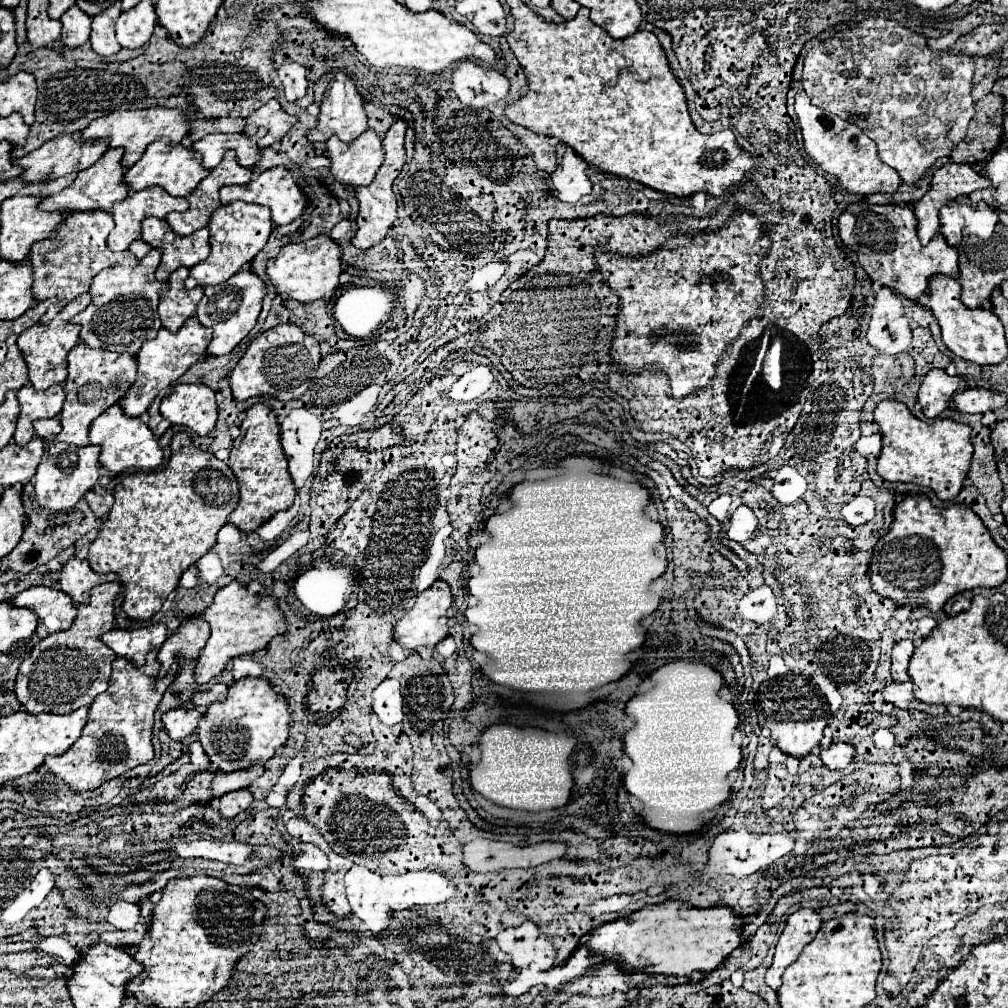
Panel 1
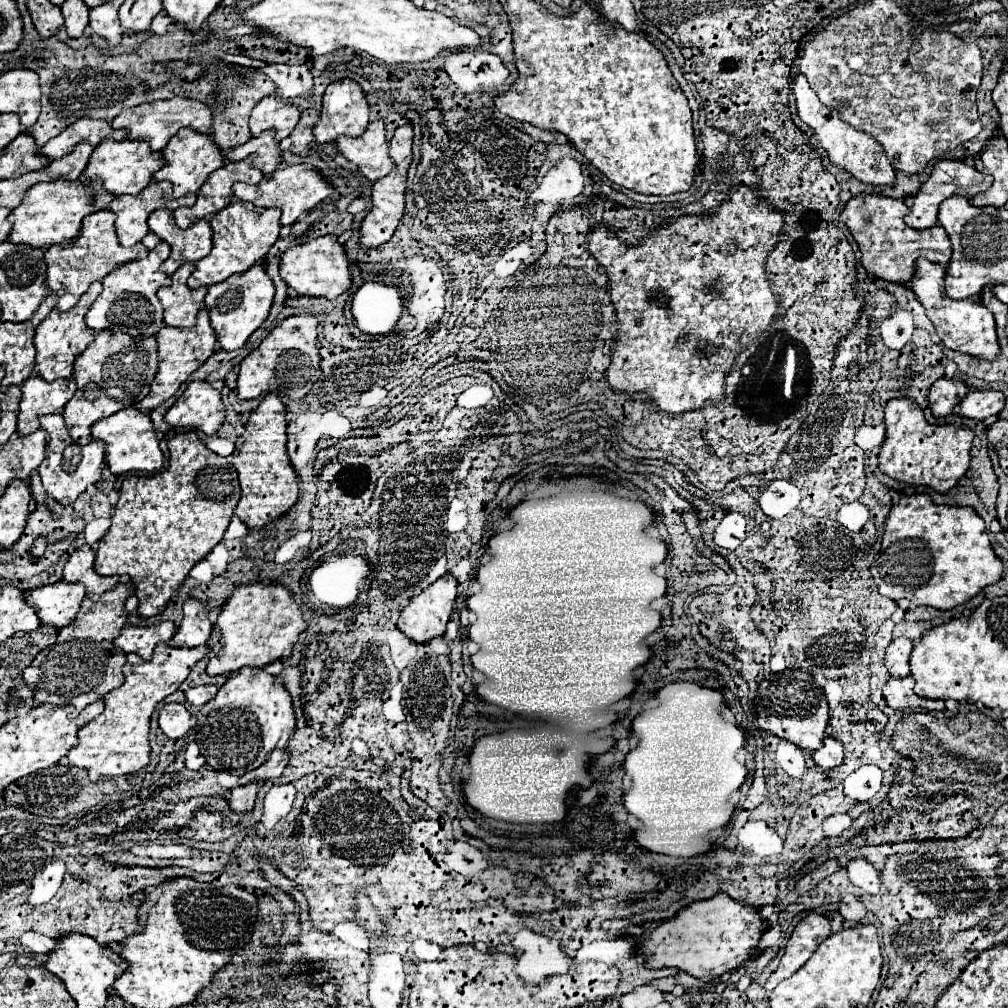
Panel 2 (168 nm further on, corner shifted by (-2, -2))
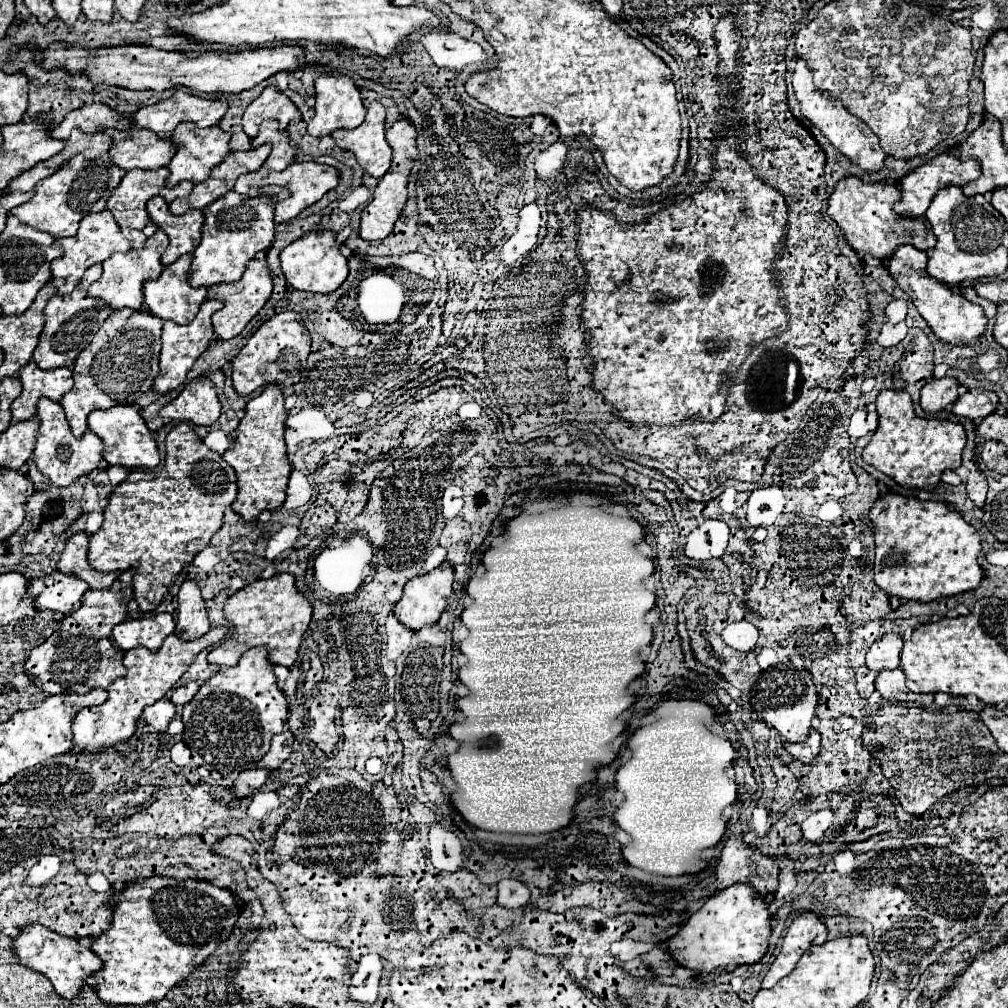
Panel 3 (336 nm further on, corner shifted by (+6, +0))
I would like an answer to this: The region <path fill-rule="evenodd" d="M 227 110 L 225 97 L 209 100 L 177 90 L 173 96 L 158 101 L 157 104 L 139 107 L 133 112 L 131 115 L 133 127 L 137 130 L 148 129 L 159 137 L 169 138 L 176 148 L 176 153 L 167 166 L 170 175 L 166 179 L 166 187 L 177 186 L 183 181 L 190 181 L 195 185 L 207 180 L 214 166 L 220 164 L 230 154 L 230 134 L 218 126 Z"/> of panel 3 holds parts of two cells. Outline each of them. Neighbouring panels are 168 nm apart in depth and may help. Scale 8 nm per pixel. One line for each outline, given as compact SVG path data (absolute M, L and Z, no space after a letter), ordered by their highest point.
M177 90L173 96L158 101L157 104L139 107L131 115L131 123L133 123L133 127L136 127L137 130L148 129L156 133L157 136L166 139L169 138L174 128L181 122L193 122L201 128L218 125L227 110L228 104L225 97L209 100L195 96L192 93L189 94L185 91Z
M181 122L174 128L169 140L173 142L176 153L167 166L170 175L166 179L166 187L177 186L179 182L183 181L190 181L195 185L207 180L214 166L224 161L231 152L229 148L230 134L221 130L218 125L201 128L193 122Z

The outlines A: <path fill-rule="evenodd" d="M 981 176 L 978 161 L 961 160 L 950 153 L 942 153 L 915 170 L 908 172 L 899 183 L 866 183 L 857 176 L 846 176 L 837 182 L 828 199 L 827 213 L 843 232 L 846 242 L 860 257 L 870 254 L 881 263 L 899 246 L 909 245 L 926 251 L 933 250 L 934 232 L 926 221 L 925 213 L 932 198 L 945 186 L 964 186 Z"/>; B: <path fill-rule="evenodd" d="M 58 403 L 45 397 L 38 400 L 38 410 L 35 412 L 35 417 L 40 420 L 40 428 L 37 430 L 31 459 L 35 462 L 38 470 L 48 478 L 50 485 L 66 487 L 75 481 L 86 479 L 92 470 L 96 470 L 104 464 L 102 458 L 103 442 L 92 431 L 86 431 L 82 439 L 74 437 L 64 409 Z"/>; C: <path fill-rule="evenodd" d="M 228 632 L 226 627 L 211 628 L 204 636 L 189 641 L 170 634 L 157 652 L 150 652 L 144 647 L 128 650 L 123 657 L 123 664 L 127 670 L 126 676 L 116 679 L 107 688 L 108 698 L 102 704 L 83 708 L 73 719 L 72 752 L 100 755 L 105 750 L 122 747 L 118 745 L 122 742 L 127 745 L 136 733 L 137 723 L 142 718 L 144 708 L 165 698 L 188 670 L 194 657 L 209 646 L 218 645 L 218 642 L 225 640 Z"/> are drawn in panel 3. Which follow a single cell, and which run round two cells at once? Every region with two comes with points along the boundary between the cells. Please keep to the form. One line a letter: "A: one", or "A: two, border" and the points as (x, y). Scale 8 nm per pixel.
A: two, border (898, 184), (900, 196), (892, 208), (899, 215), (908, 217), (924, 216)
B: one
C: one

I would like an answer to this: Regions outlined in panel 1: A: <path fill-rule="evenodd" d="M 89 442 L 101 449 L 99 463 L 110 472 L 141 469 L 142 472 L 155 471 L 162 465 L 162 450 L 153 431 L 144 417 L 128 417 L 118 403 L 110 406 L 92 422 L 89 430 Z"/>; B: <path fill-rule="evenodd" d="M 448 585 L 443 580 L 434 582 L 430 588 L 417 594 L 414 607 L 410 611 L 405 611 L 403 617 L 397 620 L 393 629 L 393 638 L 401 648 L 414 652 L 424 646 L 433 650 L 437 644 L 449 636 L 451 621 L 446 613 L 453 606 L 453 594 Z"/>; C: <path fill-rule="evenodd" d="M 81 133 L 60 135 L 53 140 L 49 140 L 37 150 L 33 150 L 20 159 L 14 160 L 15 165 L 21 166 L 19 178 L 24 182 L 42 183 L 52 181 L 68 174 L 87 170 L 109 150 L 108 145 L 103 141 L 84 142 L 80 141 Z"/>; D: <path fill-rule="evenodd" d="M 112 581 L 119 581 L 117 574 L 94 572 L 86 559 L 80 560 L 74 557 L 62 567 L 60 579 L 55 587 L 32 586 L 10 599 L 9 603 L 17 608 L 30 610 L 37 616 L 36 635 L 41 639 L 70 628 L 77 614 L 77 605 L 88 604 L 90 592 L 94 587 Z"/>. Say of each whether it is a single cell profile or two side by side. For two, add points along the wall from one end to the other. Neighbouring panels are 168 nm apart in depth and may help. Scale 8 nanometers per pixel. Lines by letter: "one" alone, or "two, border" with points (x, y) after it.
A: one
B: one
C: one
D: two, border (56, 587), (61, 589), (76, 605)

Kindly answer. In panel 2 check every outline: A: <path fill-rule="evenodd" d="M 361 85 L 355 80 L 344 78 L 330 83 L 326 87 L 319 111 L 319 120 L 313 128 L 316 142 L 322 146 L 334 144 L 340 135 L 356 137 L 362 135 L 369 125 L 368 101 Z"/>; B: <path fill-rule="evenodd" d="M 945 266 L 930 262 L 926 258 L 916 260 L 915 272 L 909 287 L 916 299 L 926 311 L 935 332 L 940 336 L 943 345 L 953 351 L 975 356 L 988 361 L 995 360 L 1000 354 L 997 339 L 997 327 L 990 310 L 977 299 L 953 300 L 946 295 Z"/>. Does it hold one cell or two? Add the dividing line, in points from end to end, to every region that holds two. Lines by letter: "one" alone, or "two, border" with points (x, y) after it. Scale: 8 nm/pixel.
A: one
B: one

